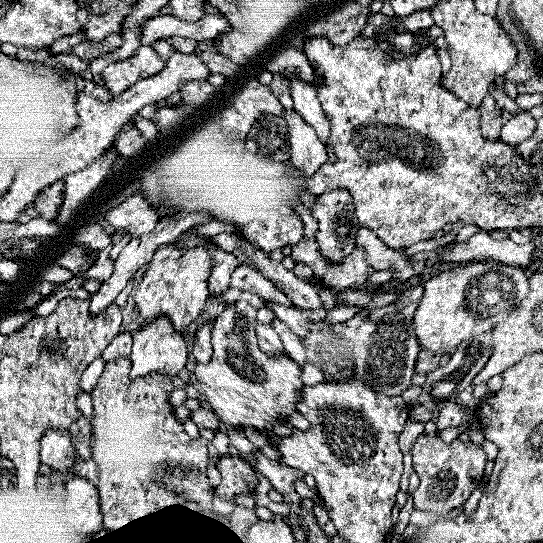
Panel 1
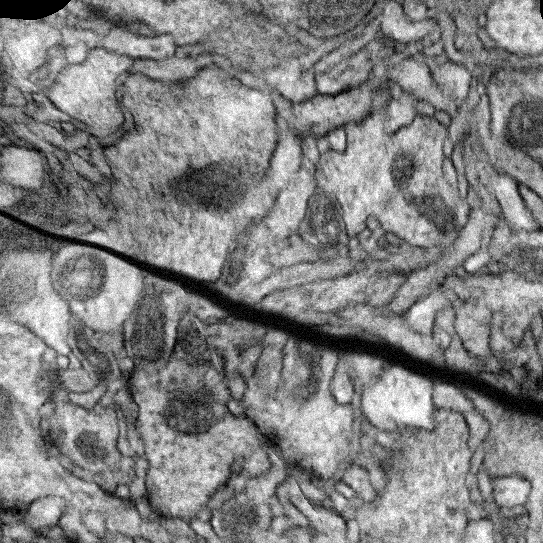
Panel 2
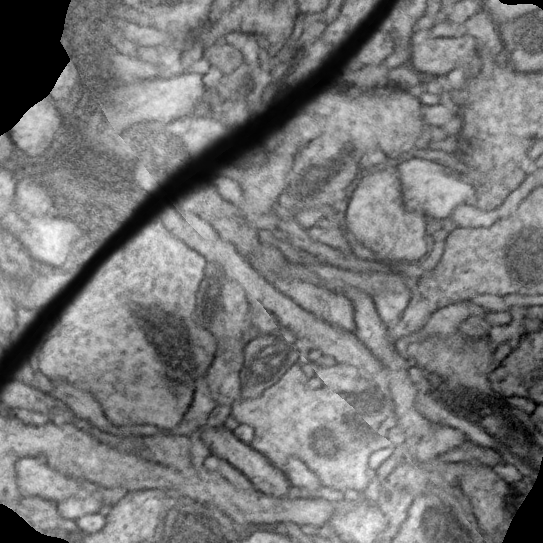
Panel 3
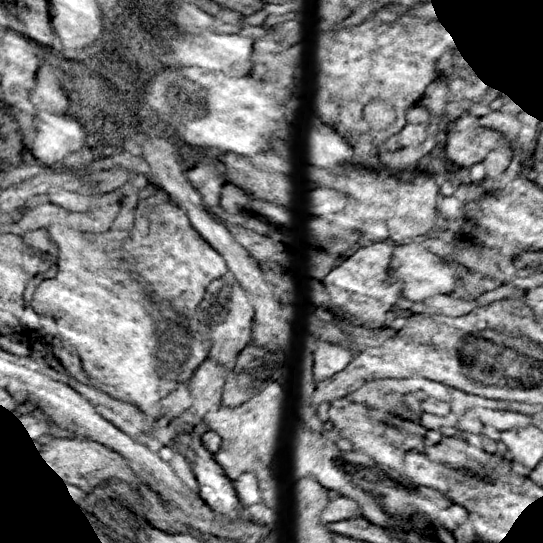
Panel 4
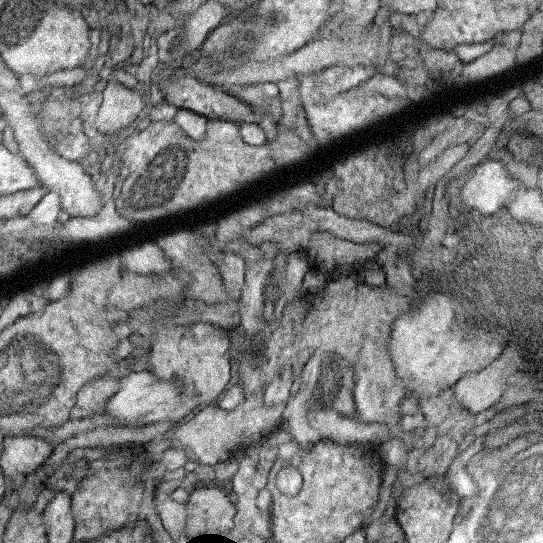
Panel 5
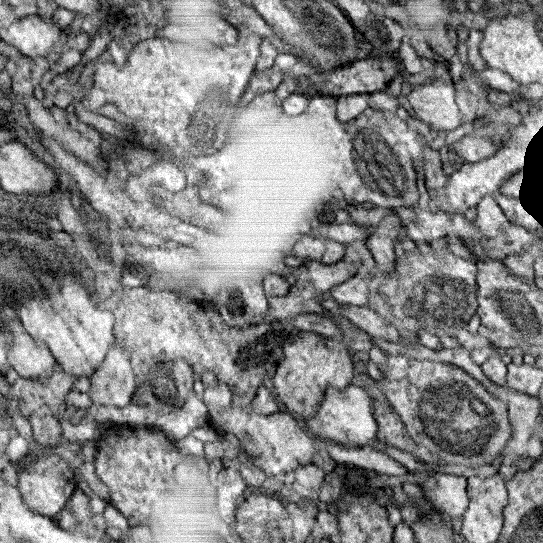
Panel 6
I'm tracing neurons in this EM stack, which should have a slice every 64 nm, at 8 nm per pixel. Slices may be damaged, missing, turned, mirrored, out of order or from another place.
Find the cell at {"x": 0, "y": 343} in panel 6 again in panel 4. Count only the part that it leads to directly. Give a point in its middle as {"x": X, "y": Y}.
{"x": 191, "y": 18}

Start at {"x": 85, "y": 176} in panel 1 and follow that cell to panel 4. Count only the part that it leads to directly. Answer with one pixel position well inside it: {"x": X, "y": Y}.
{"x": 341, "y": 507}

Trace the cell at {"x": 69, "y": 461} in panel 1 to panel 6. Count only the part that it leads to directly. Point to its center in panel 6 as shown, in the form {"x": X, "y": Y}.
{"x": 450, "y": 490}

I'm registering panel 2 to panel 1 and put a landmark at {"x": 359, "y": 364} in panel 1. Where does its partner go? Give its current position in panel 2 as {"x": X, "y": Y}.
{"x": 172, "y": 336}

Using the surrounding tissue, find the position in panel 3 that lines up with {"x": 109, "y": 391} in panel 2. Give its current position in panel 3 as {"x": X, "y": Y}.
{"x": 262, "y": 68}

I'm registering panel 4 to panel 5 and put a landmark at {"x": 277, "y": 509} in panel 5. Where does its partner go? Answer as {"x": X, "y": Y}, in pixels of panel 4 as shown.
{"x": 412, "y": 97}

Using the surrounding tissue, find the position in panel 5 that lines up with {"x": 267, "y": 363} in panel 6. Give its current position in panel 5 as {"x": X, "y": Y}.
{"x": 238, "y": 362}

